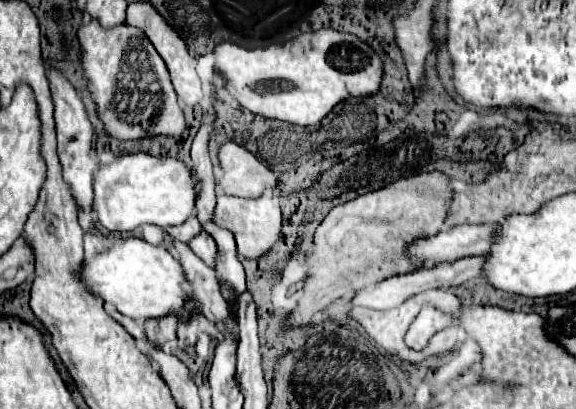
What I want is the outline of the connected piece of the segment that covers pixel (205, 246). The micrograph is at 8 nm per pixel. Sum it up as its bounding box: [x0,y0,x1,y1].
[189,231,215,267]

